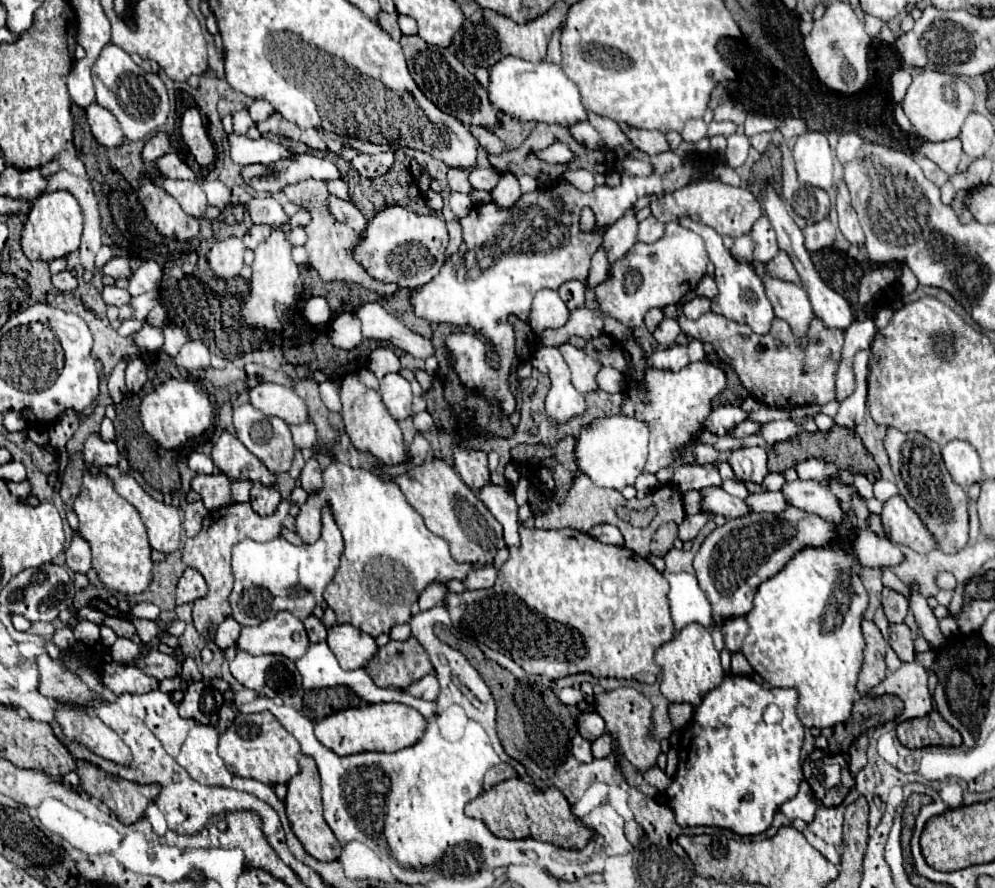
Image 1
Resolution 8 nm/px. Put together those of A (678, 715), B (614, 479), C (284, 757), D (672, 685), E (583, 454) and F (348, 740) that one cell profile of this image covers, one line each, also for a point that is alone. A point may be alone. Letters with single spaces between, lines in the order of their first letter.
A
B E
C
D
F

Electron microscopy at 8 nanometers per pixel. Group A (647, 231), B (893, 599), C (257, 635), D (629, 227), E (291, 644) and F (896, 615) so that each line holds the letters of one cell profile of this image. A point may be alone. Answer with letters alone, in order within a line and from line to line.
A
B F
C E
D

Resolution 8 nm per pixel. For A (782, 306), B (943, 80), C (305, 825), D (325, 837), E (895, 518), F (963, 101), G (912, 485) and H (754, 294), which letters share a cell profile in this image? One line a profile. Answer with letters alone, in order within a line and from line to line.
A
B F
C D
E
G
H

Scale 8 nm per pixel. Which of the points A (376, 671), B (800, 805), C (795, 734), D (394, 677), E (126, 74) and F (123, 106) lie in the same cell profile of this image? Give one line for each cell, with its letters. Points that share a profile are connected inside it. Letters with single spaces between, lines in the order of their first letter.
A D
B
C
E F

